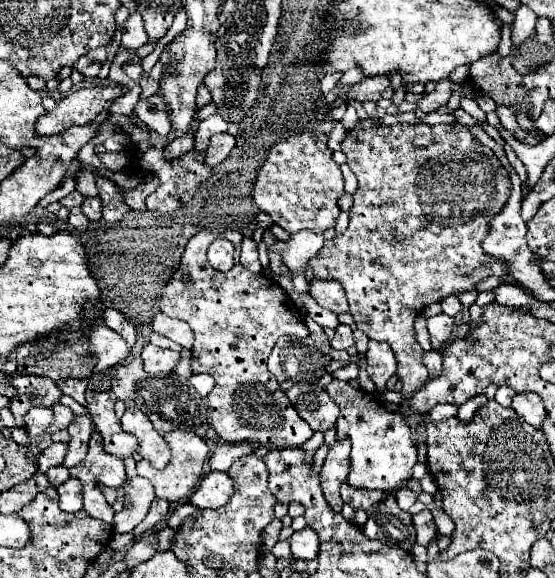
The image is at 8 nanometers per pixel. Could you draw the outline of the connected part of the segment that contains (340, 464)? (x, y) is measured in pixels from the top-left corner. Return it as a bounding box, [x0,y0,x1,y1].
[319,437,351,511]

